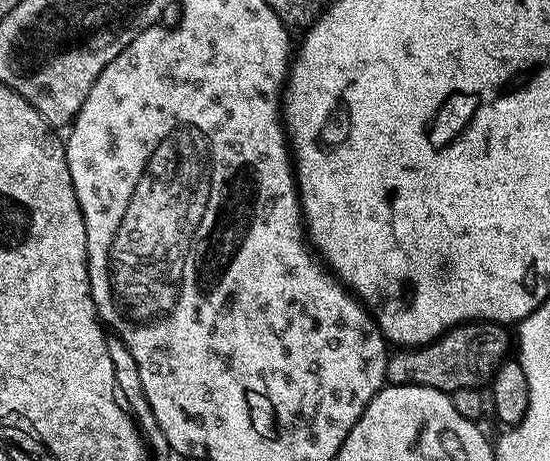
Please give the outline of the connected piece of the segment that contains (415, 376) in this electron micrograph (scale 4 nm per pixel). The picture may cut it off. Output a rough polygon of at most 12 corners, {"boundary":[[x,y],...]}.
{"boundary":[[458,324],[398,347],[389,384],[481,388],[510,355],[504,324]]}

